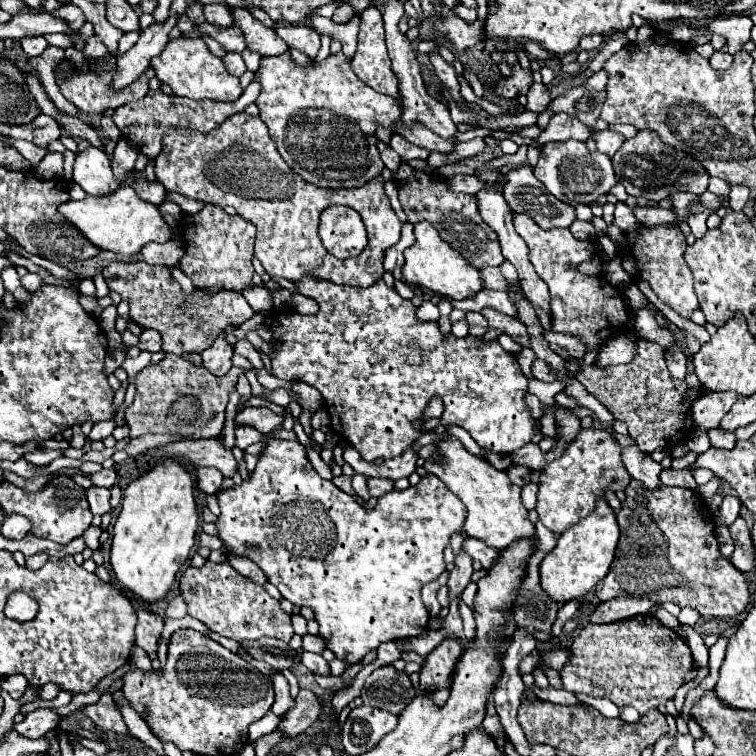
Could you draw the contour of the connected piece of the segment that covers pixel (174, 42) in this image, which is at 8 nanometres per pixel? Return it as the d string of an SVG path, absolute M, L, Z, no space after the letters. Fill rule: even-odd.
M185 35L171 39L169 45L163 49L163 53L153 57L151 65L157 73L157 79L161 83L167 83L173 89L173 93L179 95L179 97L235 101L243 93L239 79L231 77L225 71L223 61L219 57L215 57L201 39L191 39L191 37L185 37Z

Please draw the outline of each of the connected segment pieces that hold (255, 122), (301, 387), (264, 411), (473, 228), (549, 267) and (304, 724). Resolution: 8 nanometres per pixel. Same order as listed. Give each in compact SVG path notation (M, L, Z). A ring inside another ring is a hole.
M245 111L229 117L229 121L223 121L217 129L209 133L199 133L193 129L173 129L171 133L167 133L163 137L163 151L155 157L155 177L163 181L167 191L175 191L203 203L207 201L217 207L233 207L243 219L251 221L257 227L255 257L261 261L261 265L271 277L299 281L305 275L313 275L317 279L327 279L341 285L369 287L381 281L385 273L383 255L391 245L399 241L401 235L401 221L397 219L383 191L383 177L377 177L359 189L323 189L313 183L307 183L283 161L267 133L267 125L259 117L253 117ZM329 205L347 205L359 211L369 235L369 243L359 257L341 261L323 249L321 239L317 235L317 219L319 213Z
M295 381L291 389L299 395L299 397L297 397L297 403L303 407L303 413L301 413L299 421L301 421L303 429L305 429L305 433L309 435L313 449L315 449L315 451L321 451L321 445L313 439L311 415L313 415L317 409L321 409L321 407L323 407L323 397L321 397L321 393L319 393L313 385L307 385L307 383L303 383L303 381Z
M245 407L243 411L239 411L235 415L235 427L239 427L241 423L245 425L253 425L257 427L263 435L271 433L277 425L283 423L283 415L275 415L271 409L267 407Z
M413 169L413 175L405 181L397 181L395 187L399 191L401 207L407 213L407 221L409 223L429 221L433 227L437 227L441 239L451 249L461 253L461 257L467 257L467 261L473 267L477 267L477 269L483 269L489 265L497 267L505 261L499 241L497 241L497 233L481 219L473 195L453 193L445 187L445 181L441 175L437 175L437 173L429 175L419 169Z
M515 215L513 225L517 233L525 239L529 247L529 259L537 271L537 275L547 283L551 293L551 331L569 333L579 337L587 353L595 351L603 345L611 335L621 333L629 323L629 309L621 299L621 291L613 287L601 273L599 275L583 275L575 271L575 265L583 261L595 259L599 245L595 241L579 241L571 235L569 229L541 229L531 217Z
M301 689L295 699L295 707L285 715L279 727L287 737L295 737L317 721L321 709L323 709L323 699L319 699L309 690Z

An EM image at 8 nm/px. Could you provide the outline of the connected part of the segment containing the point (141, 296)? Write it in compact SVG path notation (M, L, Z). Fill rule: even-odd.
M113 261L109 267L103 269L103 273L107 273L105 279L109 289L117 291L121 299L129 303L131 319L141 327L151 327L161 333L165 353L201 353L229 323L241 325L253 315L253 309L249 307L245 297L235 291L219 291L215 295L209 295L197 289L195 293L185 293L181 285L171 277L169 269L163 265L149 265L145 261Z

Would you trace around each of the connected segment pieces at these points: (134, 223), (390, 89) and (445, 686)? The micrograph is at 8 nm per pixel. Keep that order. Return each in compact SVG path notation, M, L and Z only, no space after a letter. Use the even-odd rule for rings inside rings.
M121 187L109 197L85 197L81 201L69 201L57 209L91 245L97 245L101 251L113 251L121 255L135 255L149 241L165 243L171 239L169 227L159 215L159 209L147 201L141 201L131 187Z
M371 5L361 15L359 45L351 59L351 67L369 87L399 99L397 77L391 71L391 61L385 47L385 33L381 25L381 11Z
M445 637L427 657L423 663L423 669L419 673L421 683L419 689L435 691L435 703L443 705L449 697L449 683L453 667L463 653L461 641L457 637Z

